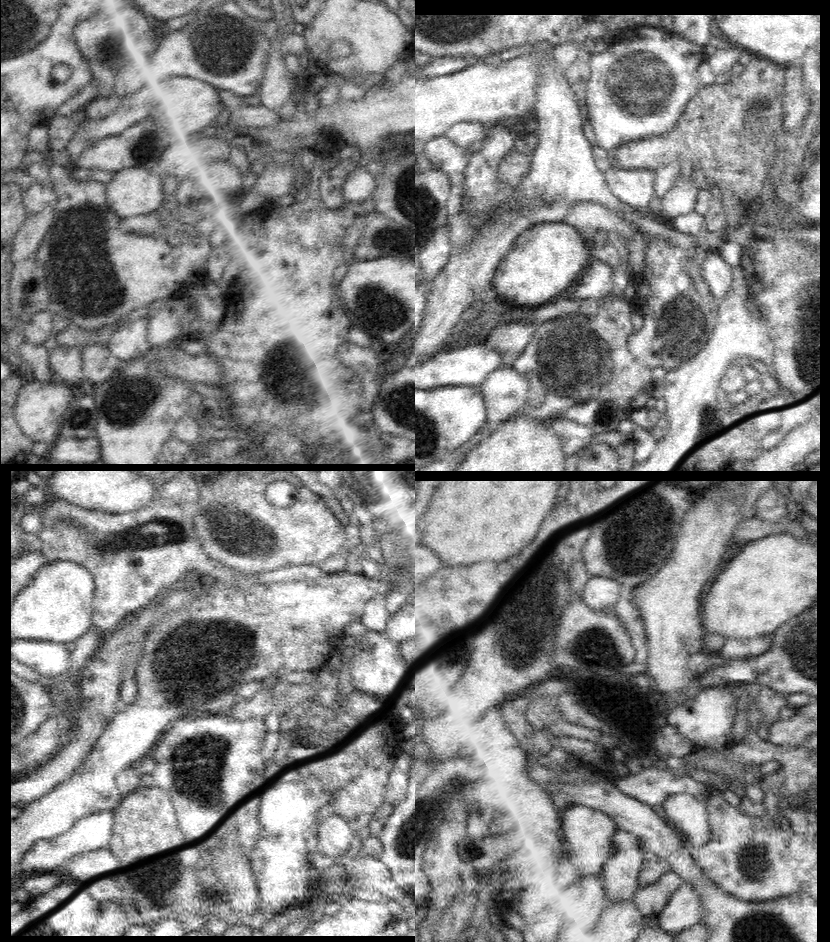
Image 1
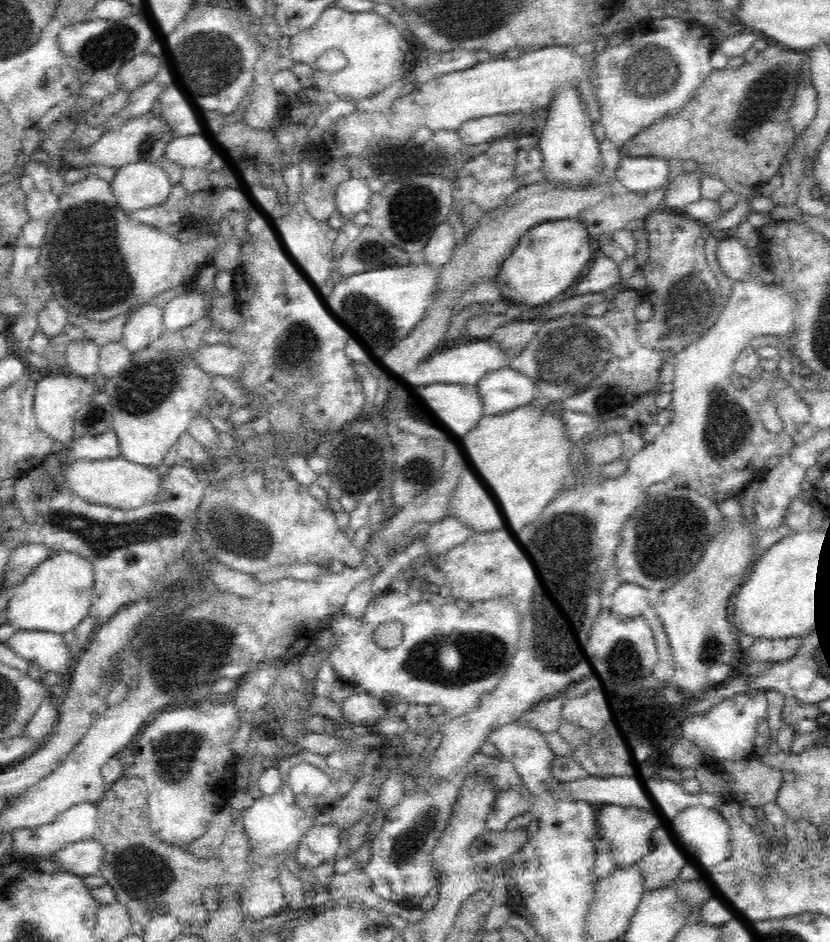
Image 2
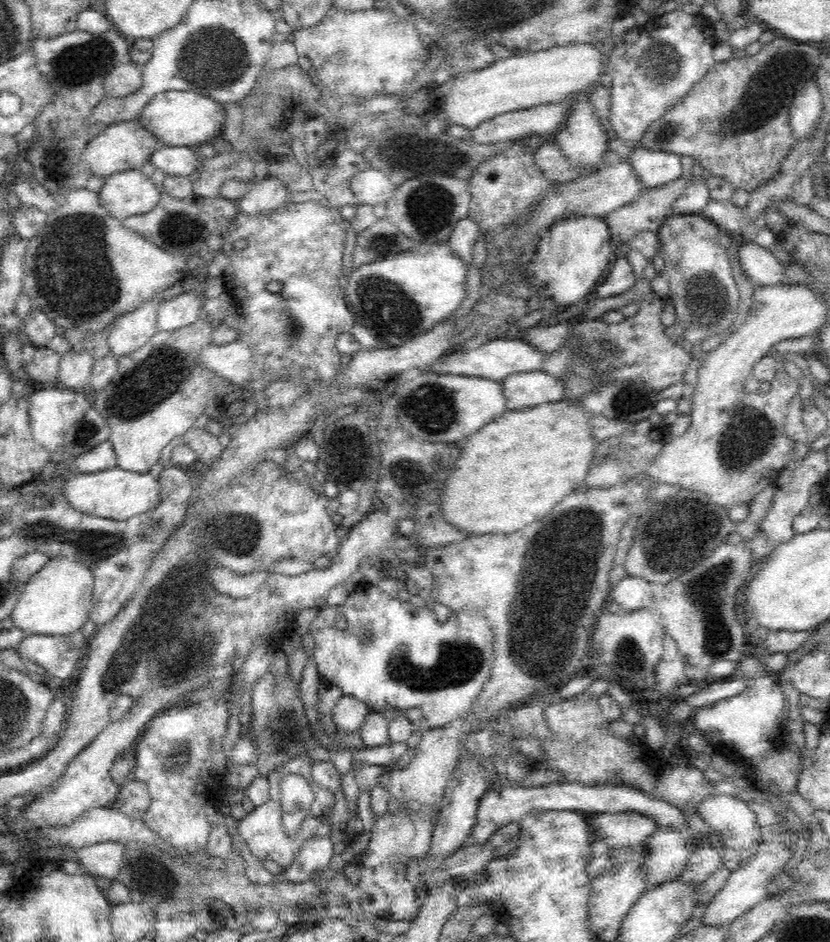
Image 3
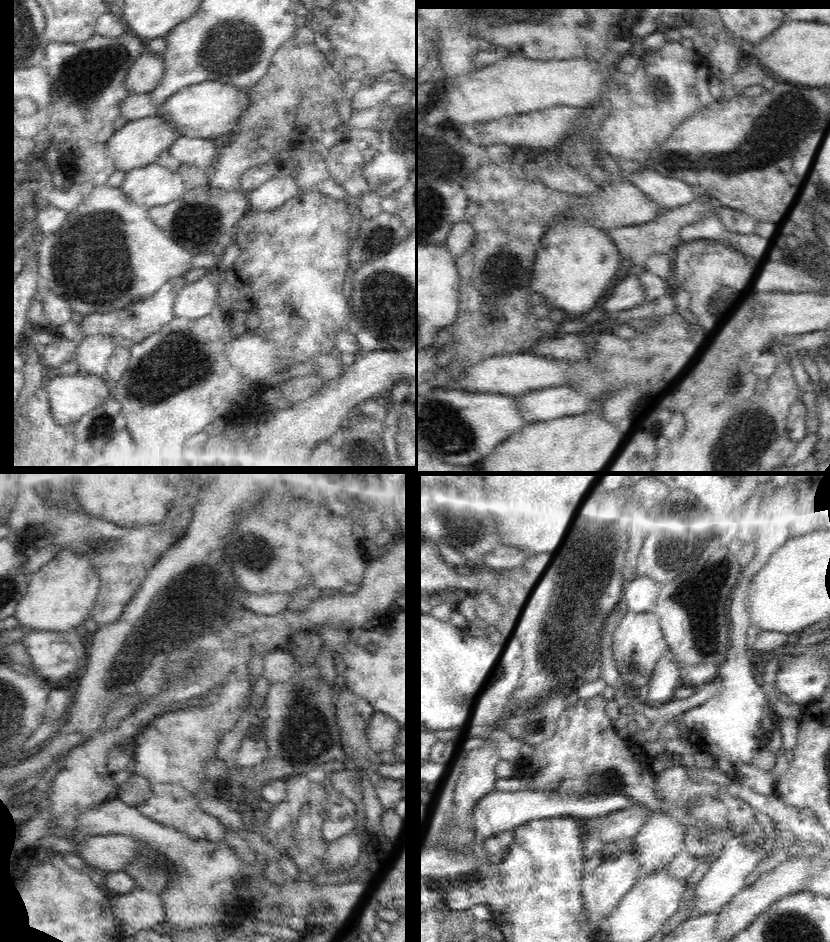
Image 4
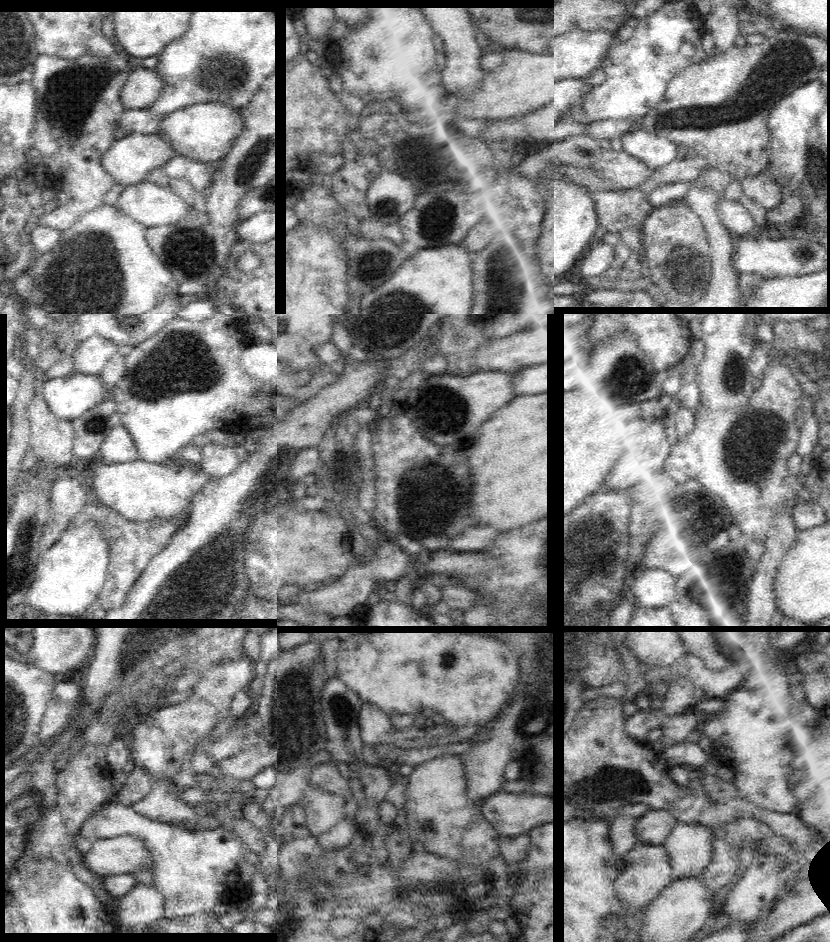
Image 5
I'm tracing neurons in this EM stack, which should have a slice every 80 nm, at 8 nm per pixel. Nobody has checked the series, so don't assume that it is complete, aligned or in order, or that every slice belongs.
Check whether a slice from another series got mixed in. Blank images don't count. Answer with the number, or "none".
none

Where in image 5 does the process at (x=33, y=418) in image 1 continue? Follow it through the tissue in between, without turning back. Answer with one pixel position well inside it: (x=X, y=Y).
(x=68, y=397)

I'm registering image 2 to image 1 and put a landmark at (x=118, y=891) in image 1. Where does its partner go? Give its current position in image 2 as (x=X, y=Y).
(x=108, y=899)

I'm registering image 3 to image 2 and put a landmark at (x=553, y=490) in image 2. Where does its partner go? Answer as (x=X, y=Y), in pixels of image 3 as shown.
(x=564, y=488)

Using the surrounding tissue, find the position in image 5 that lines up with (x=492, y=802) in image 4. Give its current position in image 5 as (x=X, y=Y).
(x=504, y=804)

